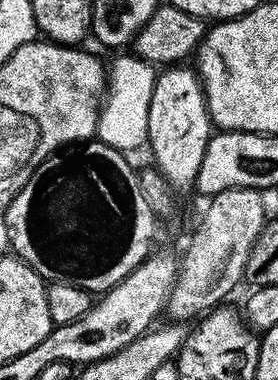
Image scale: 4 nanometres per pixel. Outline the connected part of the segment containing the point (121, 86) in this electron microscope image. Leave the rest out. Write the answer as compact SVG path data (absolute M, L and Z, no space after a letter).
M120 54L106 72L106 95L102 100L100 120L96 123L99 143L110 146L125 154L132 154L135 148L144 148L148 142L146 118L150 118L150 94L158 75L153 65L147 64L135 54Z

